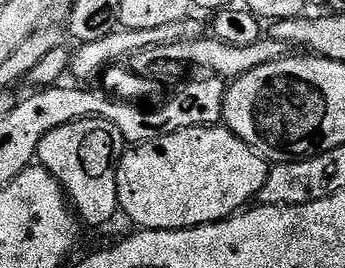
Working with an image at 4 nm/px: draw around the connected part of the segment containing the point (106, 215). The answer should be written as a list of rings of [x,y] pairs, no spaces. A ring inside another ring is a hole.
[[[89,117],[48,131],[38,148],[37,160],[62,184],[74,212],[85,224],[87,221],[90,225],[106,225],[120,213],[116,191],[117,163],[127,148],[127,141],[115,125],[99,117]]]

